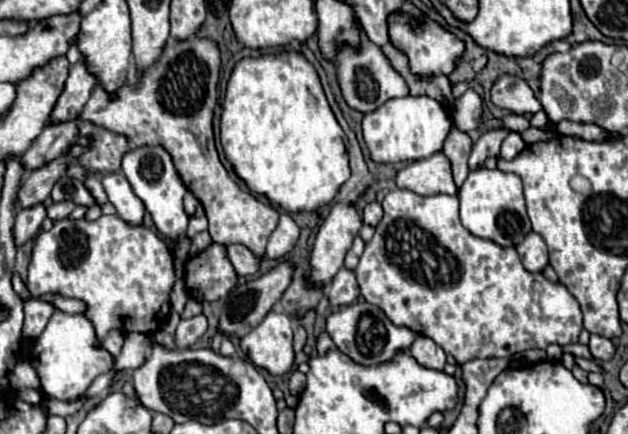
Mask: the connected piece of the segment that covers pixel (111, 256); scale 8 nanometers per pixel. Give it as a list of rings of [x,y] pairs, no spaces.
[[[99,216],[95,222],[87,220],[57,220],[49,232],[39,232],[33,246],[33,256],[29,264],[29,278],[27,288],[37,298],[47,292],[57,292],[65,298],[77,298],[85,302],[83,316],[93,324],[97,346],[101,346],[103,338],[109,330],[119,330],[123,334],[127,332],[139,332],[145,336],[155,334],[165,324],[165,318],[171,310],[169,294],[173,290],[175,268],[173,268],[173,256],[167,248],[167,244],[153,234],[145,226],[129,226],[117,216]]]

